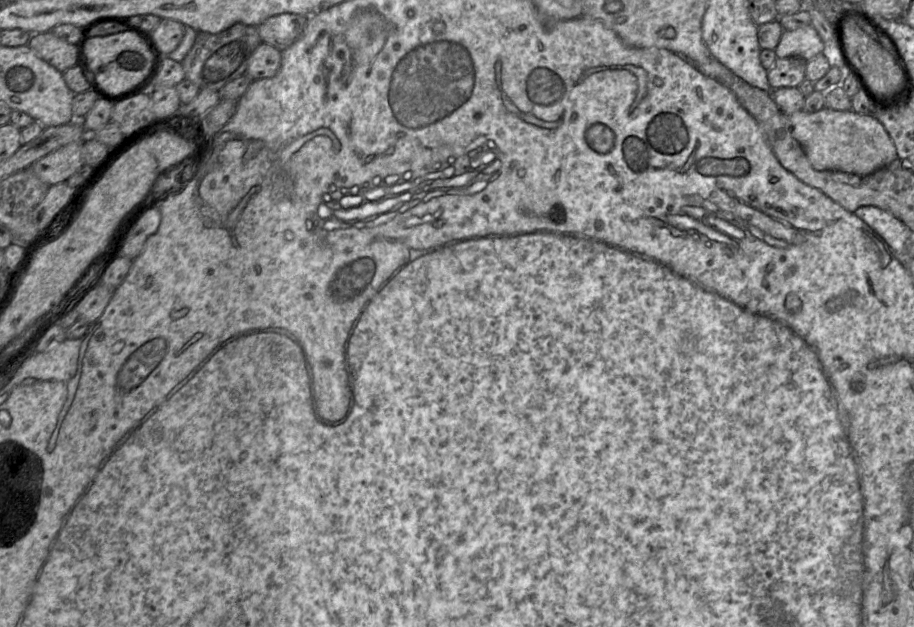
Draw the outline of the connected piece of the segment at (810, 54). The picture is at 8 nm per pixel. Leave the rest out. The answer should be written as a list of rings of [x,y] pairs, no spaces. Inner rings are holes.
[[[808,25],[795,30],[784,30],[774,51],[777,58],[795,57],[809,61],[826,53],[826,48],[817,31]]]

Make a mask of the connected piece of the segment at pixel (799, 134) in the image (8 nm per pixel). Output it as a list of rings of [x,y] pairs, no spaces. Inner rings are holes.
[[[824,107],[808,113],[804,110],[787,115],[791,135],[803,148],[810,164],[818,171],[838,171],[859,176],[870,175],[898,159],[894,142],[883,125],[871,115],[862,115],[853,110],[836,111]]]

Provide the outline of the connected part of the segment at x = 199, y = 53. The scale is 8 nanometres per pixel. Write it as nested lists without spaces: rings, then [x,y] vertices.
[[[243,23],[233,24],[216,34],[197,32],[193,46],[180,62],[185,78],[200,89],[220,90],[227,82],[246,73],[248,61],[261,42],[257,26]]]

